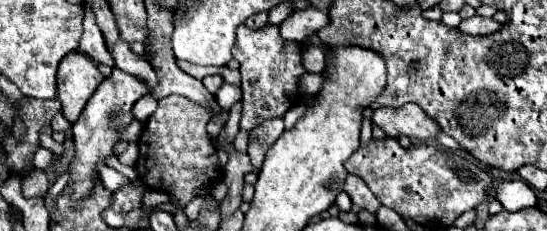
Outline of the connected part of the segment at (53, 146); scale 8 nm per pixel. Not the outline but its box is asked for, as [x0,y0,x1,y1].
[40,127,64,151]

